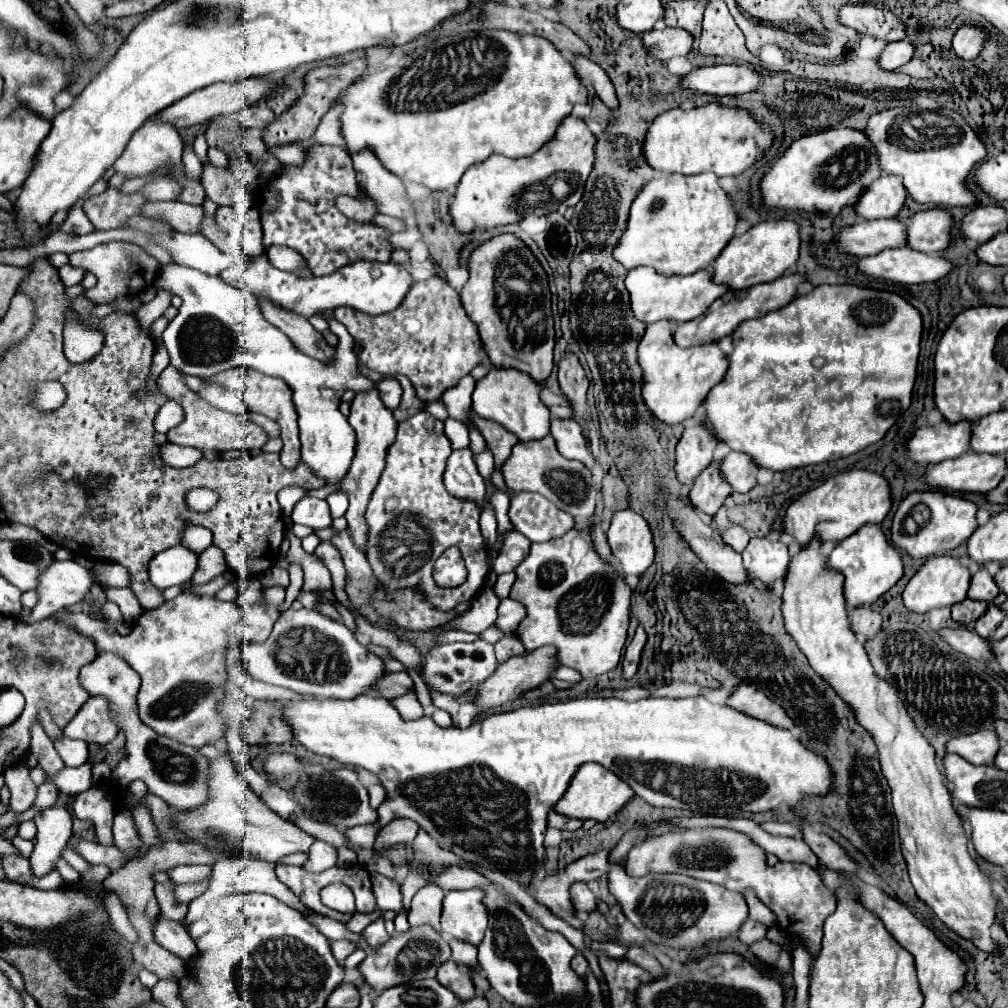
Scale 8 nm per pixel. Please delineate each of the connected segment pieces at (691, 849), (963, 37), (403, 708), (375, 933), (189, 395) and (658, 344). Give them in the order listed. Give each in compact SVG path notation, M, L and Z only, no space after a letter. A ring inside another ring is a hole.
M694 828L694 830L670 830L660 836L646 838L636 844L626 856L626 870L632 876L644 876L648 872L678 872L688 874L692 878L708 880L724 886L732 892L748 892L752 890L760 902L764 902L776 916L780 928L788 930L792 936L802 938L810 952L816 954L820 950L822 940L822 924L836 910L834 892L826 890L816 870L808 864L800 862L778 862L770 866L766 862L766 852L756 846L746 834L730 830L730 828ZM702 850L702 854L710 856L712 866L688 868L680 864L680 858L696 856L694 852Z
M964 24L954 34L952 48L960 58L972 60L982 52L982 34L978 34L978 30L974 30L974 26Z
M412 692L410 694L404 694L400 698L390 700L390 704L396 706L404 718L420 718L420 716L424 716L424 708L416 700L416 694L412 694Z
M378 916L362 934L364 934L364 938L366 938L374 948L376 948L376 946L382 946L382 944L390 938L390 936L386 934L386 930L384 930L384 918L382 918L382 916Z
M168 366L160 376L158 376L158 384L162 388L162 392L176 400L178 404L182 404L184 408L184 422L176 428L172 428L166 436L172 444L180 444L180 446L190 446L190 448L198 448L198 450L214 450L214 452L226 452L229 450L240 450L243 452L254 450L254 448L262 448L268 442L268 434L262 426L246 420L244 416L236 416L224 410L214 408L212 404L208 404L204 398L200 398L196 392L192 392L186 384L184 384L184 376L182 372L174 370L174 366Z
M666 320L652 322L646 328L646 334L638 346L638 364L642 366L644 372L642 398L648 410L658 420L668 424L692 418L706 400L706 394L724 378L728 370L728 354L718 346L720 340L702 346L682 348L674 342L672 326L674 322Z

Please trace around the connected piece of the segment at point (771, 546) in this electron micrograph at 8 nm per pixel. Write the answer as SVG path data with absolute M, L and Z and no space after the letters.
M750 538L746 550L742 552L744 566L750 572L750 578L772 586L776 578L786 574L786 566L790 562L790 554L784 542L770 538Z

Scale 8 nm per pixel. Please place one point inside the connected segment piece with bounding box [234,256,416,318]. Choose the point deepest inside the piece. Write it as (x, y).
(374, 287)

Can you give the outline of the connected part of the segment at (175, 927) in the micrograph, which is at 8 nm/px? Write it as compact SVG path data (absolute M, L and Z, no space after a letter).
M158 918L158 926L154 926L154 940L182 960L190 960L198 952L186 928L180 922L168 918Z

